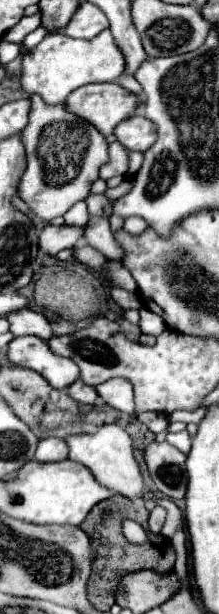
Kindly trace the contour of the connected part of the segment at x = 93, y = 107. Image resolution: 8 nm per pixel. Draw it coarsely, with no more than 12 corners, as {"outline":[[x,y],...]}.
{"outline":[[118,83],[84,85],[66,99],[102,135],[132,117],[140,95]]}

